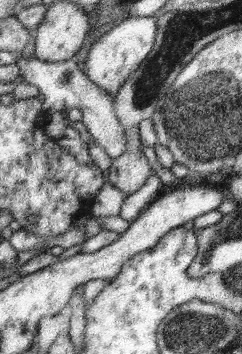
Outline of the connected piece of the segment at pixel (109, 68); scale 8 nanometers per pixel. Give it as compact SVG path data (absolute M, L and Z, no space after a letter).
M157 16L128 17L128 19L114 26L110 31L101 35L92 43L88 57L85 60L84 73L92 79L98 87L106 89L112 98L119 94L124 83L132 78L136 70L142 66L144 59L151 52L155 45L155 38L158 25Z

